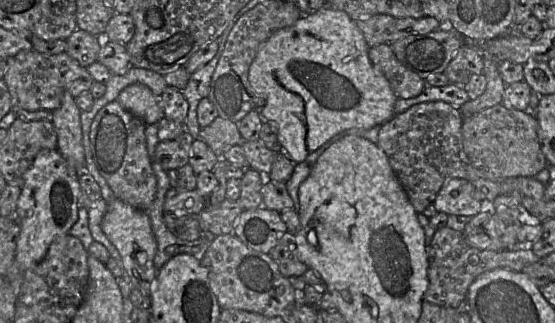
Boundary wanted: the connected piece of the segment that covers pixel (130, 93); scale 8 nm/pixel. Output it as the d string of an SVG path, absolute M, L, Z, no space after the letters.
M134 83L125 87L117 101L145 124L158 124L164 117L160 99L144 84Z

